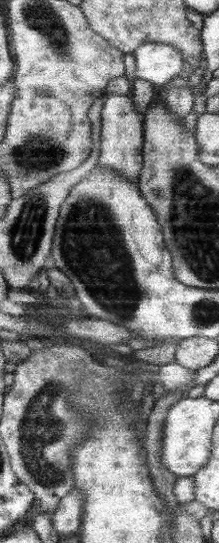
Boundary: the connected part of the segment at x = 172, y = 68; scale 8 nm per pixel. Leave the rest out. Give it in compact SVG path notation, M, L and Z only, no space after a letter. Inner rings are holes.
M145 43L133 54L135 77L151 84L164 85L180 73L188 73L182 52L167 43Z

